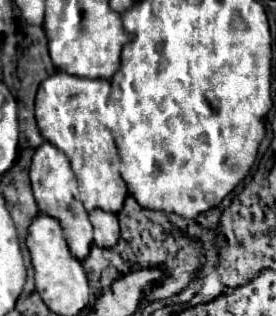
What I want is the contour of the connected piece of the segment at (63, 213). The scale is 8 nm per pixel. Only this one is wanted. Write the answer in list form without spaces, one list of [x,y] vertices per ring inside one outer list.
[[[44,142],[32,156],[32,166],[30,166],[30,180],[32,180],[32,190],[38,202],[40,212],[56,218],[66,234],[70,252],[74,258],[84,260],[90,254],[90,248],[94,244],[92,240],[92,224],[88,220],[88,212],[84,210],[82,202],[76,200],[76,192],[78,192],[78,184],[76,184],[76,176],[70,168],[68,158],[64,156],[62,150],[58,150],[56,146],[52,146],[50,142]]]

